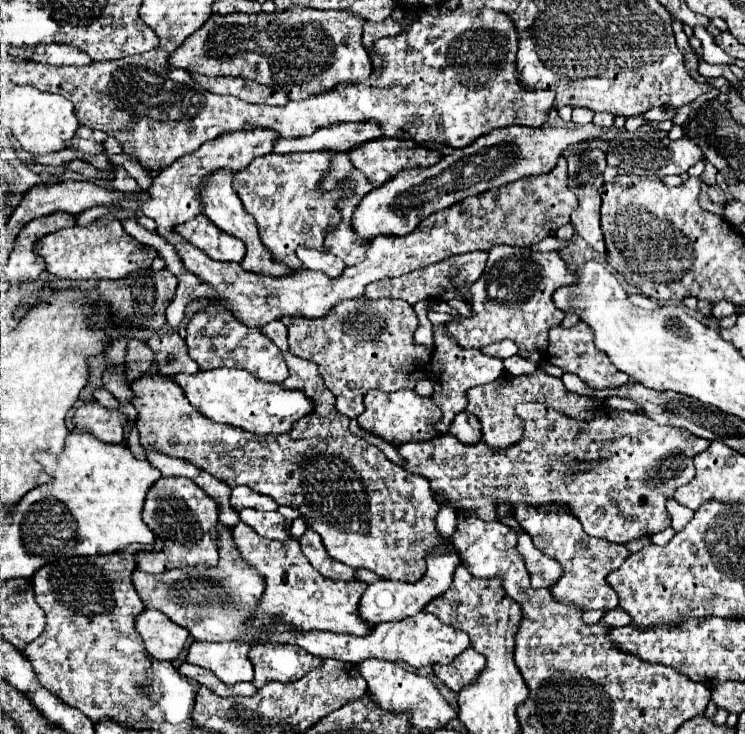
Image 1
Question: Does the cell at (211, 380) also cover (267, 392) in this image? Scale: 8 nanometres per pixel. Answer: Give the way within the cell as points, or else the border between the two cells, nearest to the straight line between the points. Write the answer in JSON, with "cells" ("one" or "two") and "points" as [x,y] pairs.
{"cells":"one","points":[[237,385]]}

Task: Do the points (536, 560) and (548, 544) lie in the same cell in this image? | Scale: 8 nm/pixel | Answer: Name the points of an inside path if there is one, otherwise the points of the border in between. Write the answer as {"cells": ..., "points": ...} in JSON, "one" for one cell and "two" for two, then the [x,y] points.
{"cells":"two","points":[[520,529],[526,531],[532,538],[532,543],[536,549],[542,551],[544,555],[555,559],[562,566],[562,576],[549,588]]}

